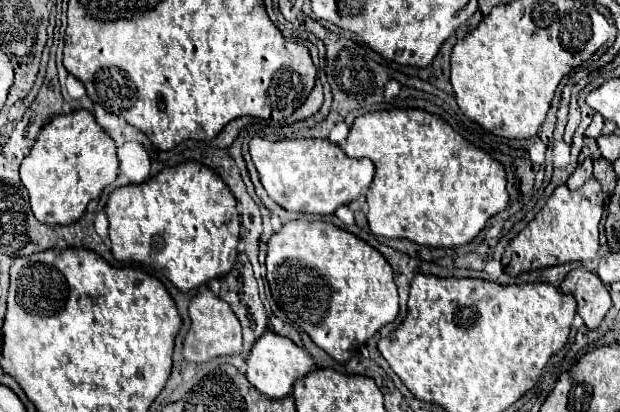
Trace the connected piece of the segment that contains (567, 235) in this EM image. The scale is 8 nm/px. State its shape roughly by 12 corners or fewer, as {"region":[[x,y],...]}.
{"region":[[559,186],[505,248],[509,276],[599,250],[603,190]]}

